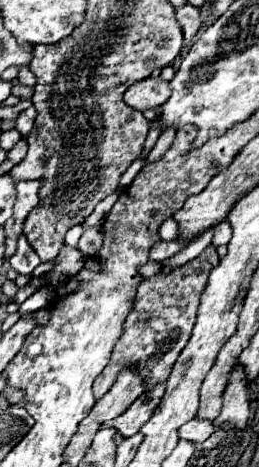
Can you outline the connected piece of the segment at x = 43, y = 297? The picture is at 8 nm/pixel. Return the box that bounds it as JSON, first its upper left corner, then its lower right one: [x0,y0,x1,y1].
[19,285,51,315]

